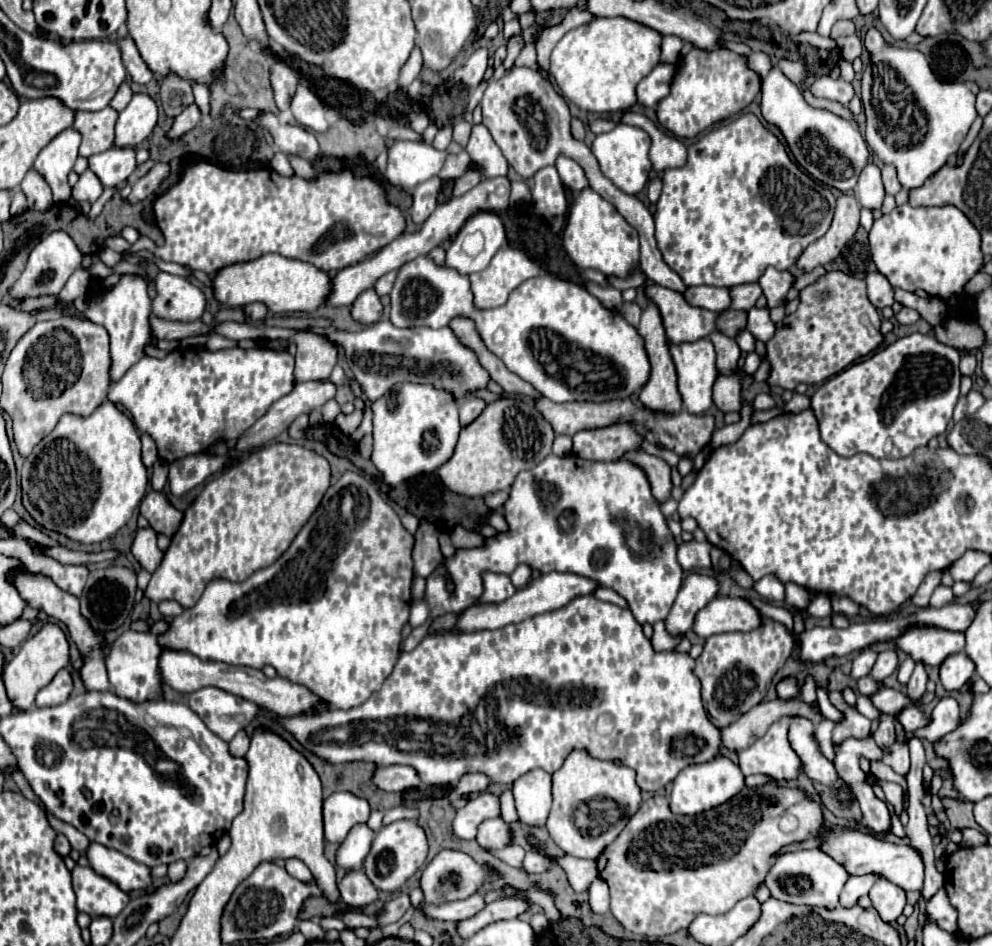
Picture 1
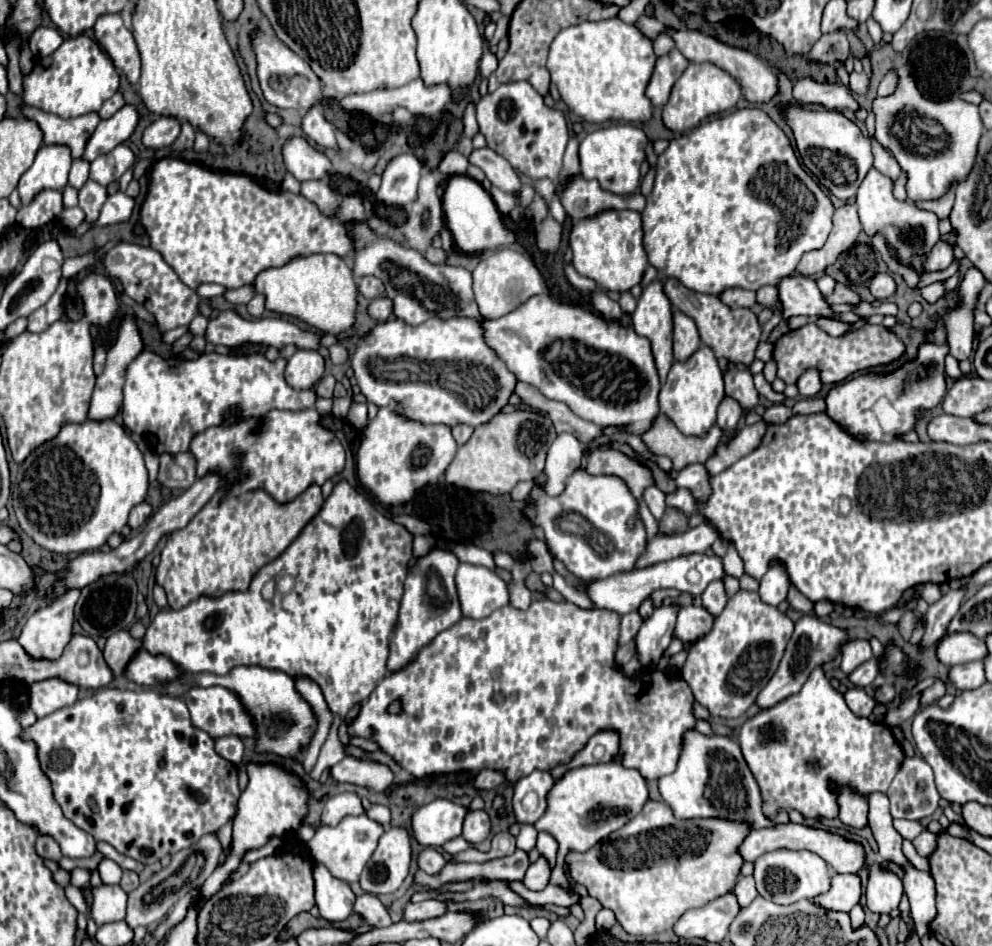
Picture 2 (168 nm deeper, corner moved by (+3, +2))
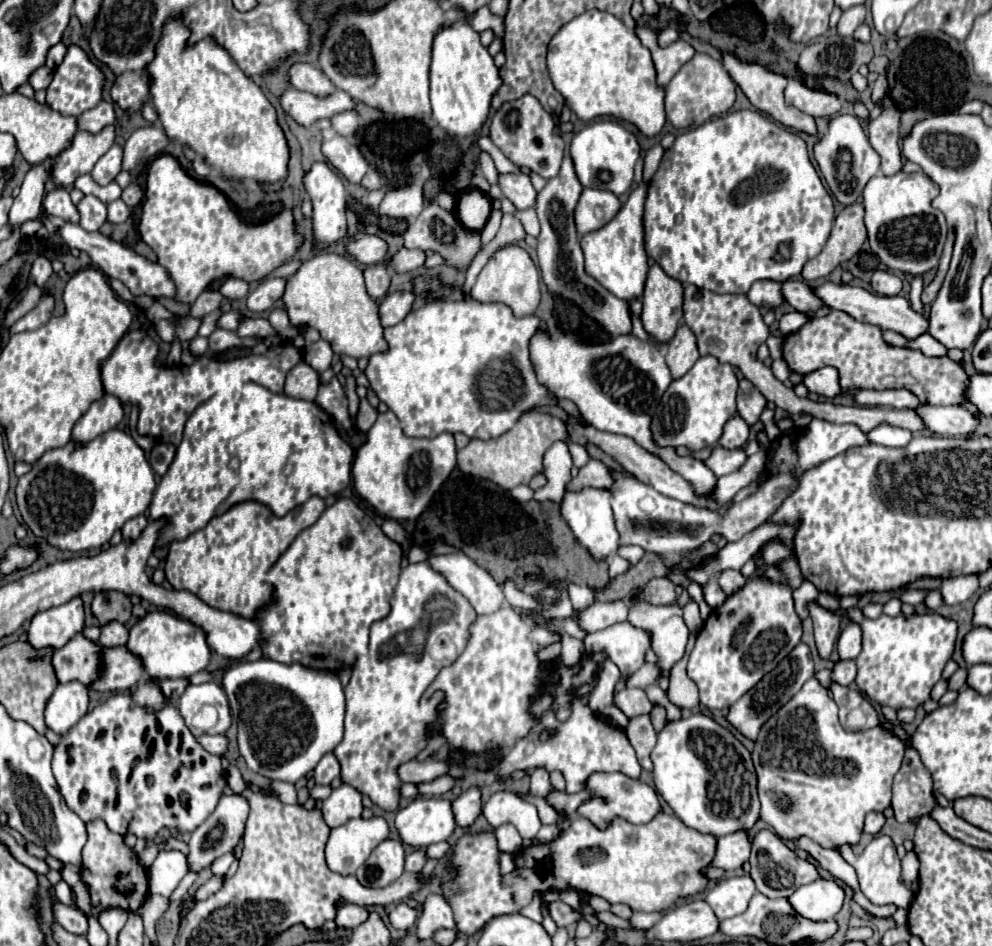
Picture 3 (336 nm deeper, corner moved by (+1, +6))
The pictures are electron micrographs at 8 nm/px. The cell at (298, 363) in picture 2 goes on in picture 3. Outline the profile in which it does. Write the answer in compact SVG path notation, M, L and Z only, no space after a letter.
M300 360L300 362L288 372L284 392L286 392L286 396L292 396L292 398L314 400L316 394L318 394L318 386L320 386L318 372L316 372L312 366L308 366L304 360Z

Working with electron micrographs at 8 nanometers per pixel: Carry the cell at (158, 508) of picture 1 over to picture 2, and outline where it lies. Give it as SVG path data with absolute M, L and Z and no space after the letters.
M146 502L138 504L138 506L136 506L136 508L130 512L130 518L128 518L128 526L130 526L132 530L140 528L142 524L146 524L146 520L150 518L150 514L152 514L152 508L150 508Z

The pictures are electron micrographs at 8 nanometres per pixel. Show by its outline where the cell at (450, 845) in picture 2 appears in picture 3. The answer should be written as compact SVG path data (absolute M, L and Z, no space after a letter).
M438 842L438 844L432 844L426 848L428 858L444 858L450 854L450 850L452 850L450 842Z

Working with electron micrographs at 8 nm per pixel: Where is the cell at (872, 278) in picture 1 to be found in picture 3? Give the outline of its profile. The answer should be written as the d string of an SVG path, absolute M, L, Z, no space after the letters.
M876 270L870 284L880 296L898 296L902 290L902 280L888 270Z

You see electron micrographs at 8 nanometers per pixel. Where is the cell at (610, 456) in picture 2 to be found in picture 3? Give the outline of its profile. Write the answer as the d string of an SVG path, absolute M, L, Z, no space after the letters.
M590 458L590 462L580 468L580 474L576 478L572 478L572 482L566 488L572 488L572 490L580 490L584 486L610 488L612 484L614 484L612 468L608 464L604 464L602 460Z

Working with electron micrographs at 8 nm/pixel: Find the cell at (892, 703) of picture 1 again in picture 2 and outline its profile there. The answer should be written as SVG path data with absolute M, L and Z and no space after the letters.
M938 680L934 686L930 686L930 688L926 688L926 690L922 692L920 704L922 704L922 706L926 706L926 704L932 704L932 702L940 700L944 694L946 694L946 684L944 684L942 680Z

